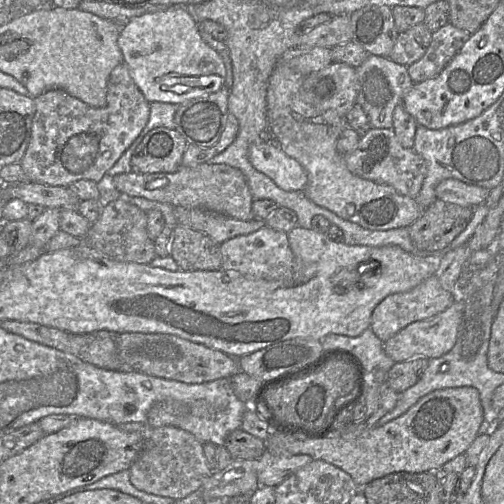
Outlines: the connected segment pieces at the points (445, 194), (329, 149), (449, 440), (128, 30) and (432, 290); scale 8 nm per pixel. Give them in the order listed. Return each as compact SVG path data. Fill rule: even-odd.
M445 179L436 187L437 199L464 207L484 204L489 197L488 189L469 185L457 179Z
M278 60L268 80L266 102L270 133L281 150L307 172L305 196L338 217L366 229L383 231L411 226L425 210L415 199L399 194L392 186L360 178L349 171L343 155L337 150L340 135L349 128L346 116L307 103L301 97L304 78Z
M456 387L435 390L422 397L406 413L382 426L375 426L359 437L345 440L340 437L315 437L301 432L269 426L270 434L265 441L265 450L274 455L293 456L306 454L313 460L323 460L348 473L361 489L373 480L396 472L422 473L434 472L463 454L479 435L483 421L483 408L480 395L473 387Z
M182 7L145 13L126 21L117 44L130 75L146 100L182 105L224 86L226 68L220 55L204 42L196 20Z
M433 275L410 291L387 296L374 309L370 328L382 342L386 342L409 324L432 318L445 311L455 301L456 294L443 289L437 276Z

